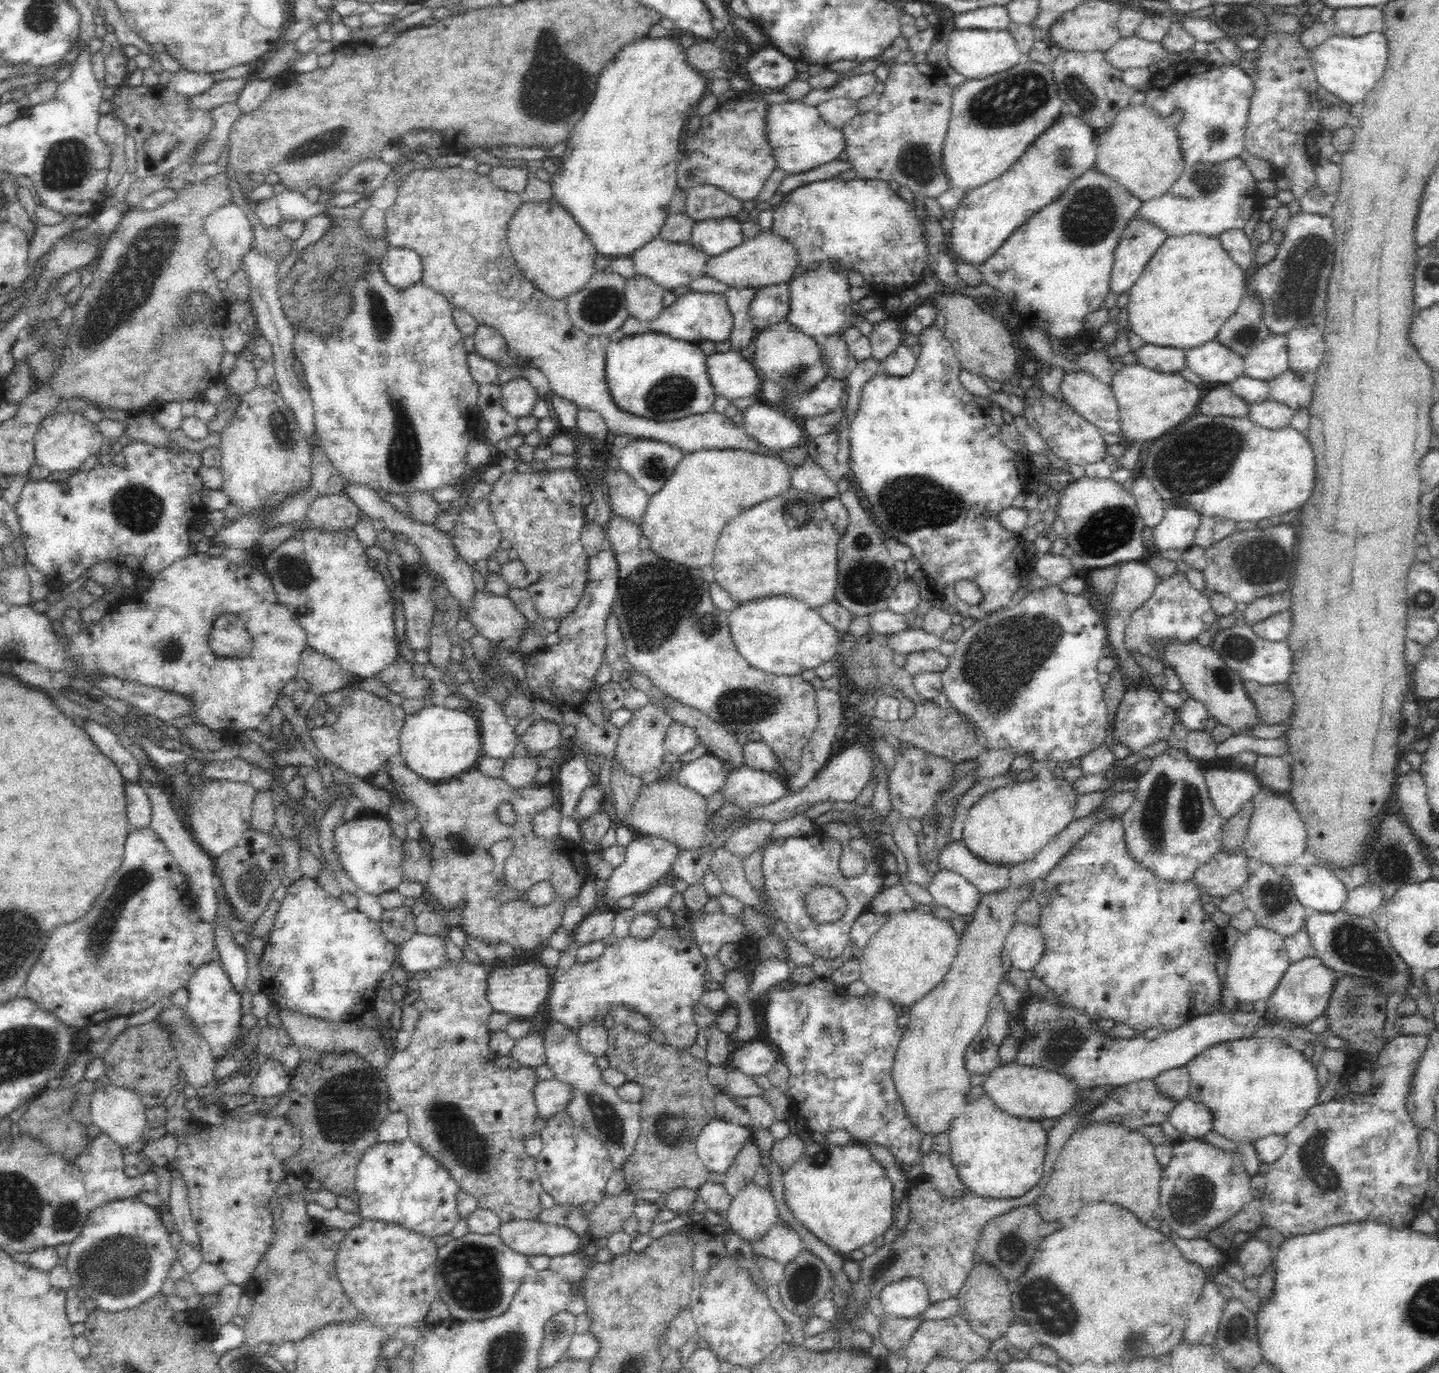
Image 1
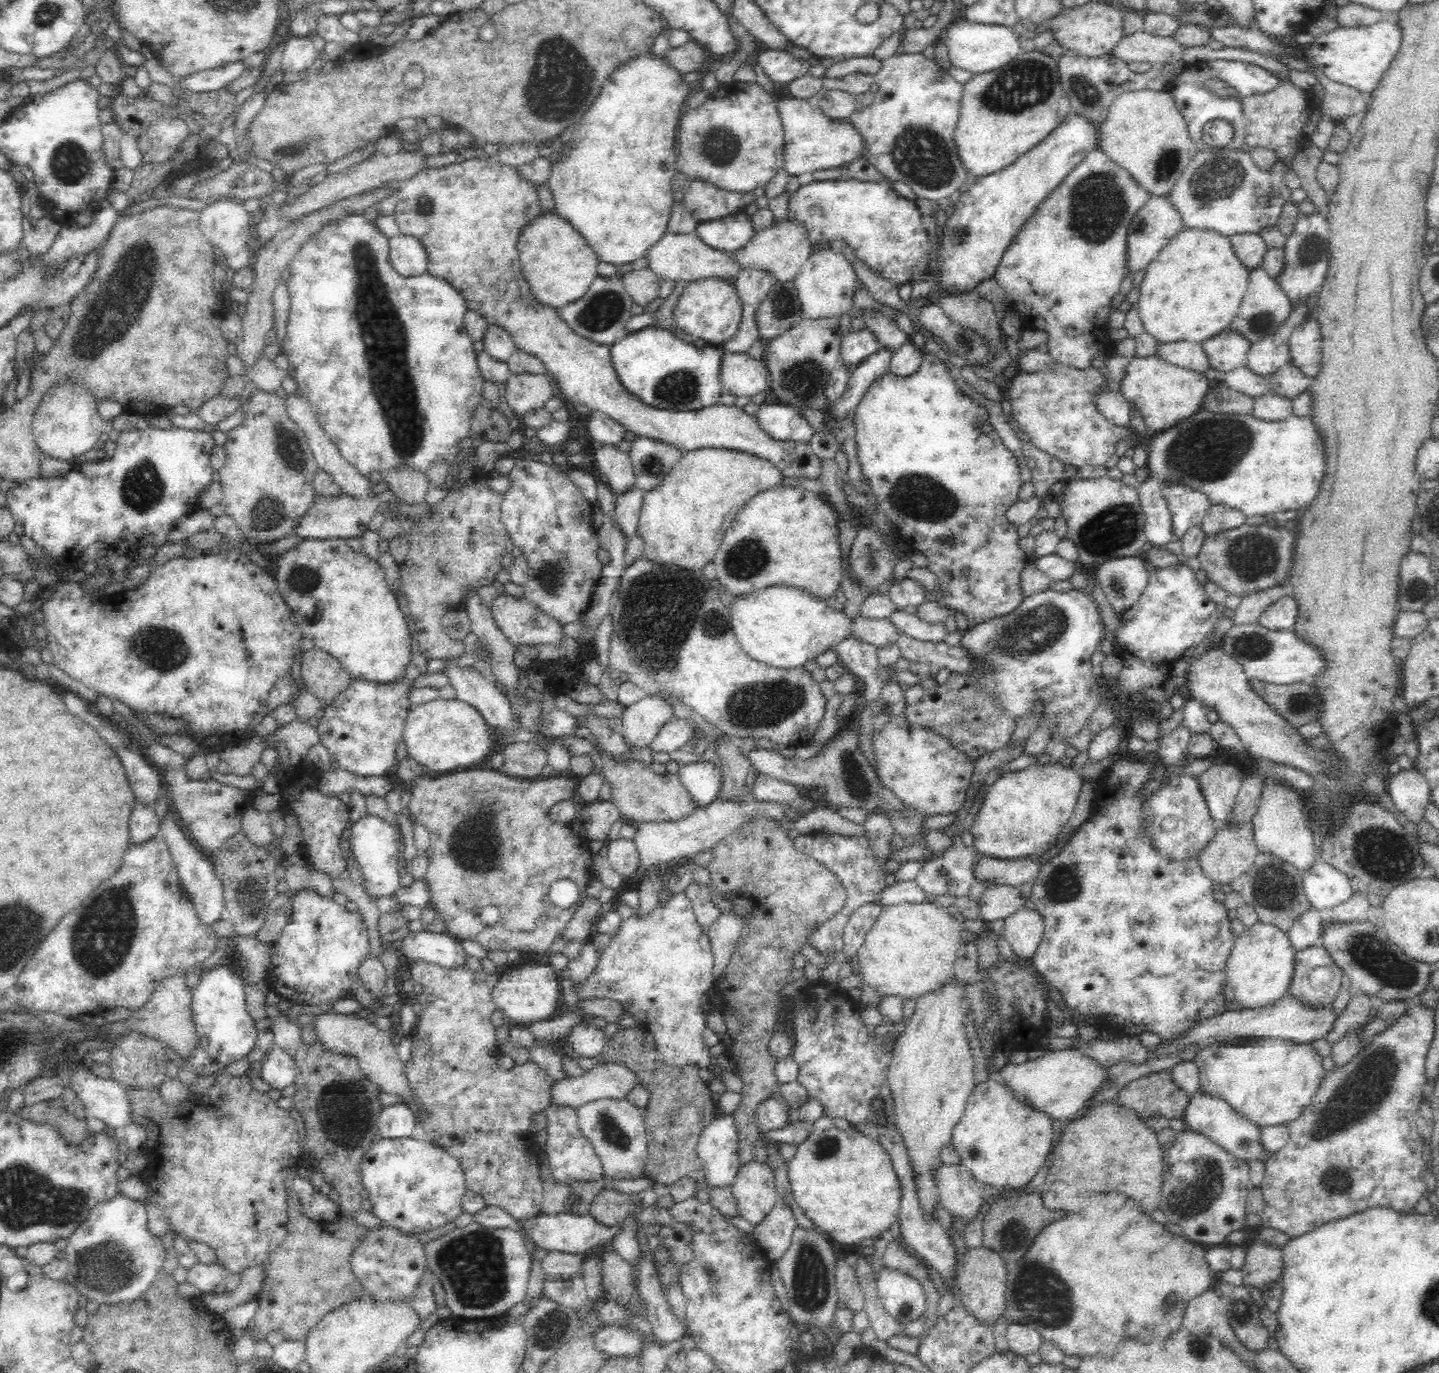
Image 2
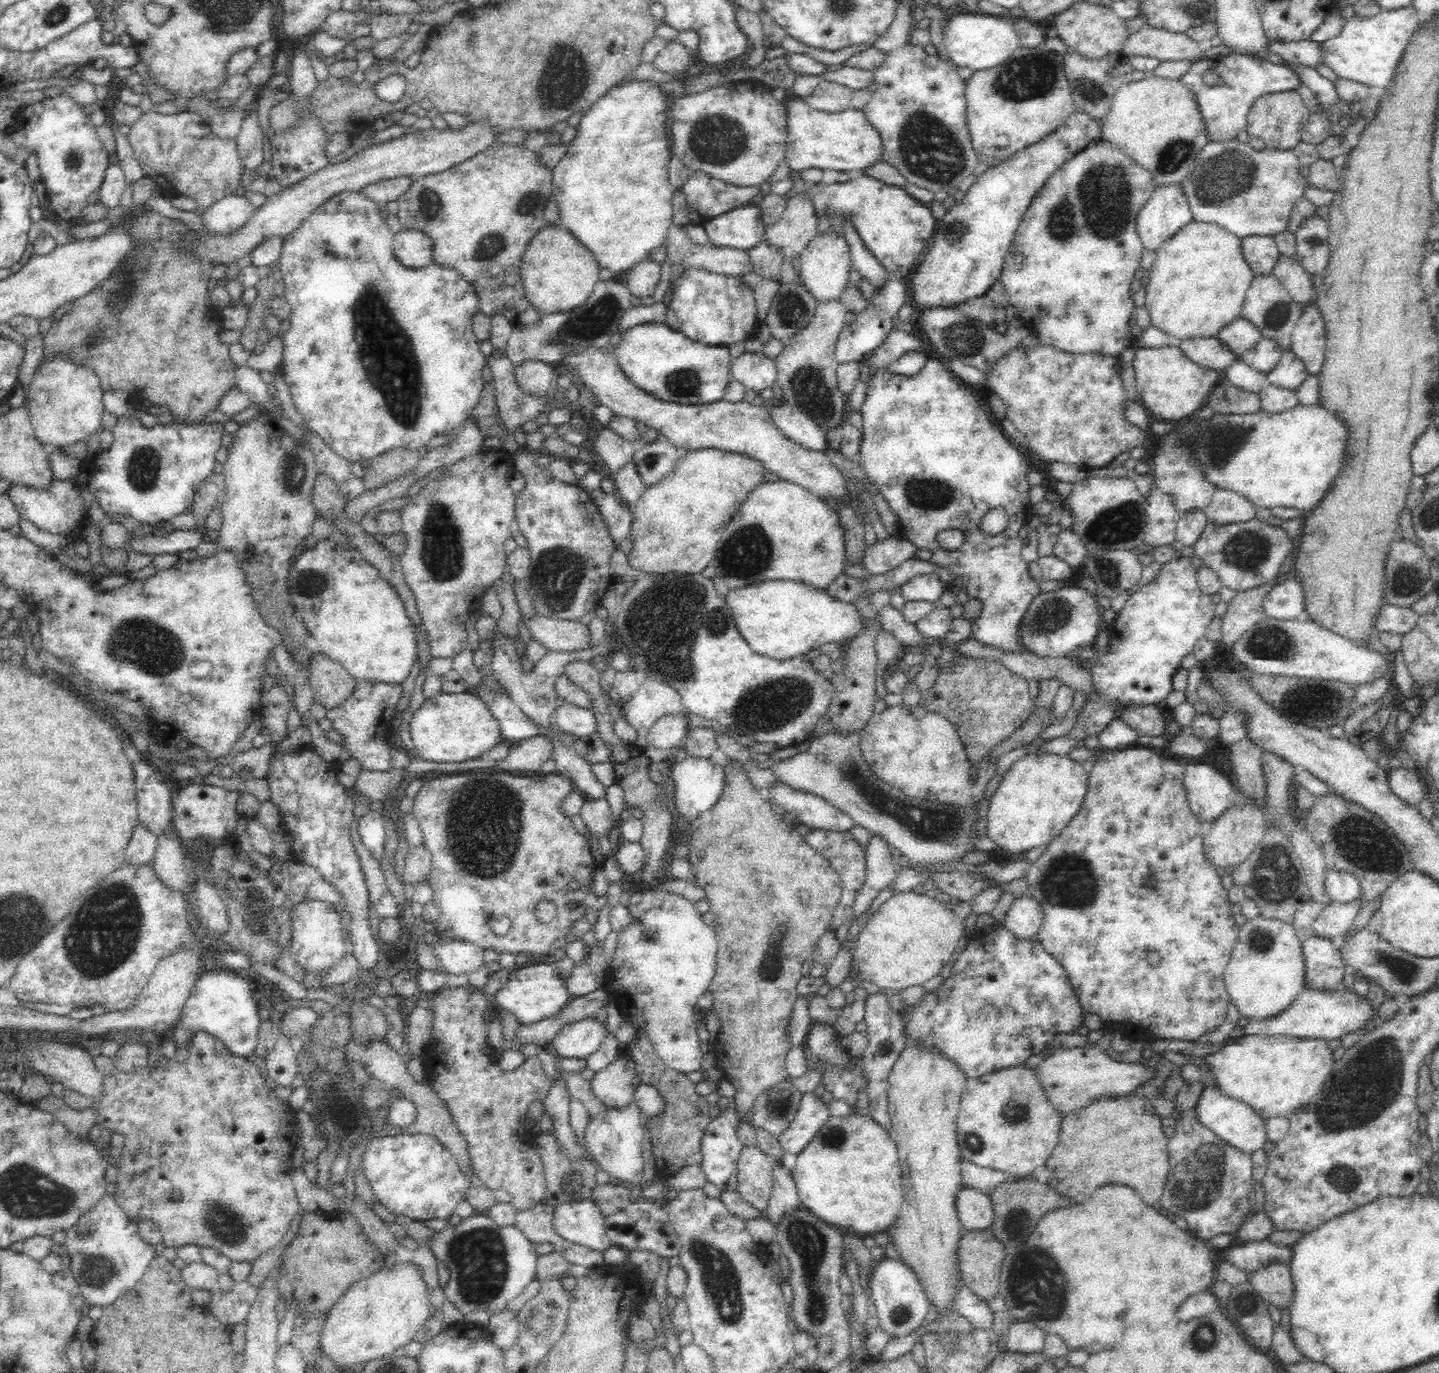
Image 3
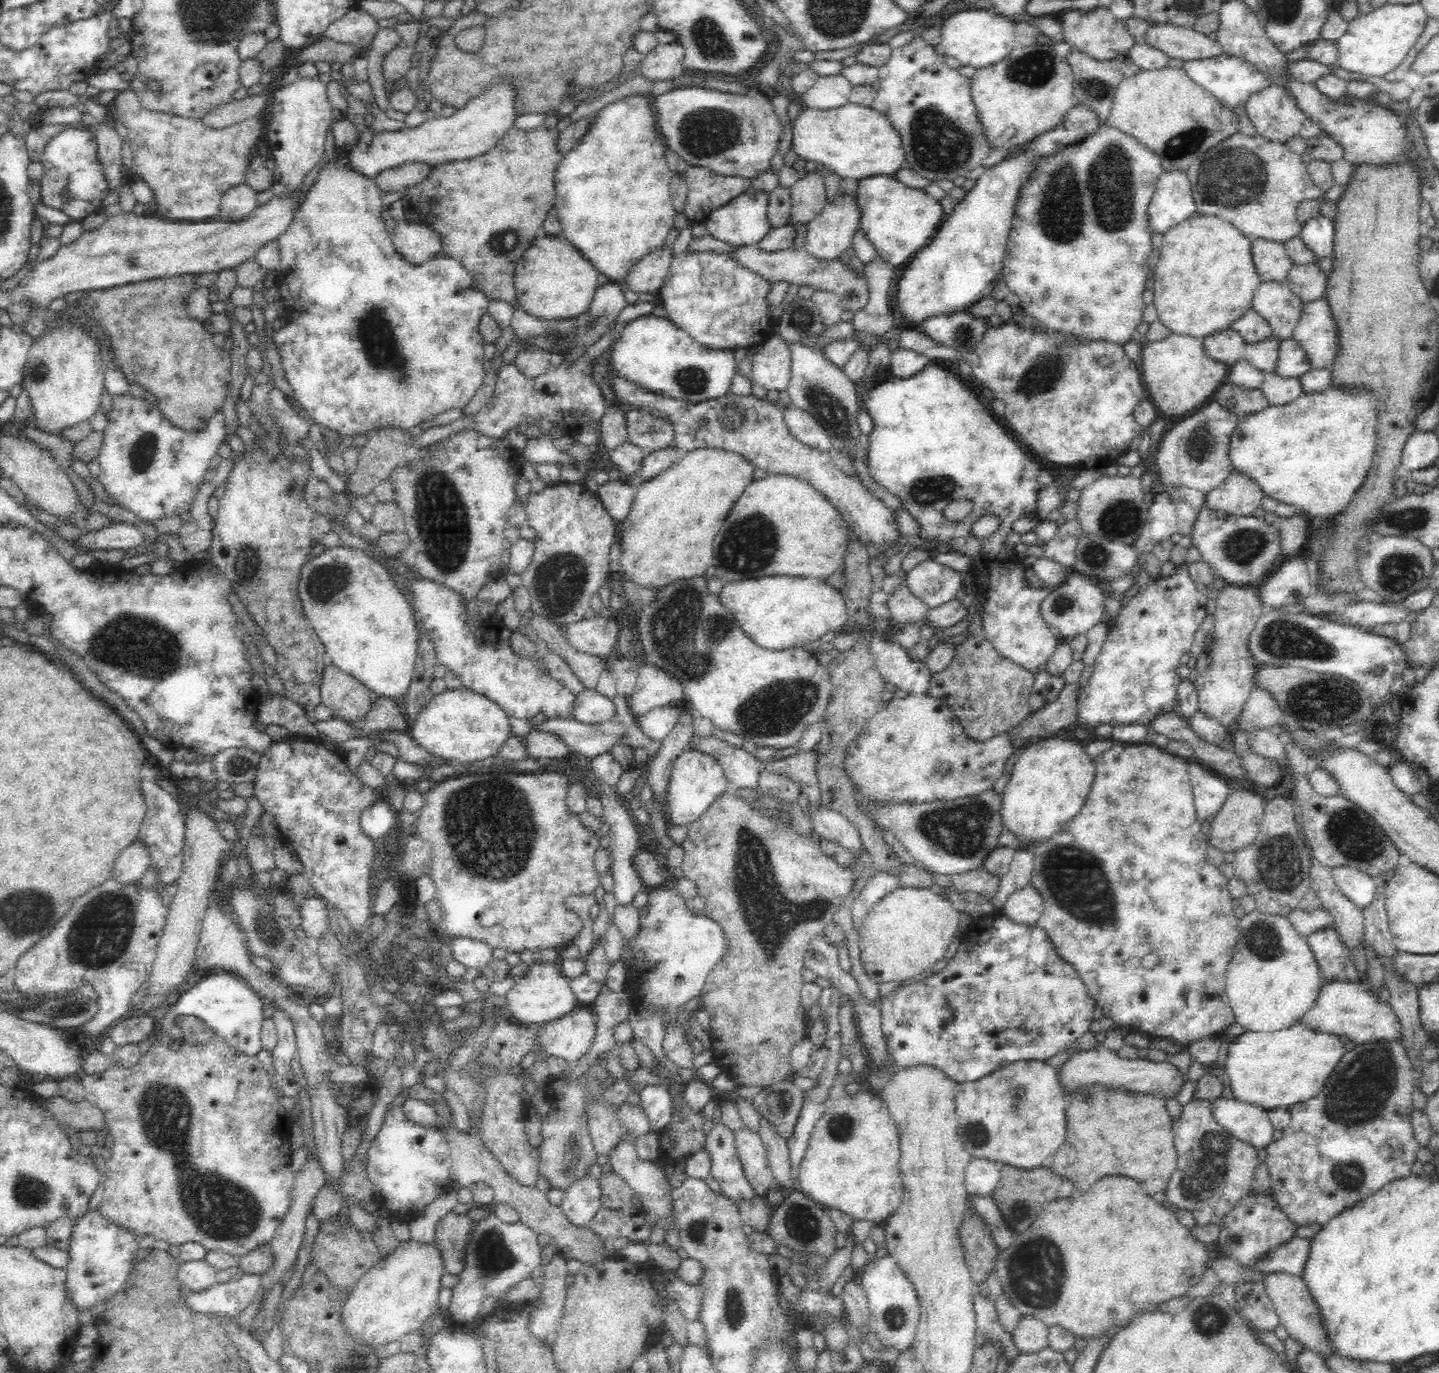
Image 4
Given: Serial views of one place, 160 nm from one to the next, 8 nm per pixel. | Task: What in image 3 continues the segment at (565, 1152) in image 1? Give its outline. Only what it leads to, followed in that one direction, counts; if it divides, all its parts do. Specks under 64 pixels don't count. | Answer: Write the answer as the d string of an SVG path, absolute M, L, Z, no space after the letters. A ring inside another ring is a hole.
M556 1078L550 1086L550 1092L543 1100L543 1105L546 1111L553 1119L555 1133L558 1141L566 1148L568 1156L574 1155L588 1157L588 1151L582 1147L582 1143L578 1142L569 1120L569 1105L570 1105L569 1085L567 1080Z

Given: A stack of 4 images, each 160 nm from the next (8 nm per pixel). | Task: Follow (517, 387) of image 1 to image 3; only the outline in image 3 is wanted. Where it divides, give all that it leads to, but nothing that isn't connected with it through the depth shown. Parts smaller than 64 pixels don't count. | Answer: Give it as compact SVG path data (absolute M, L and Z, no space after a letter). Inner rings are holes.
M526 359L515 366L515 380L528 393L542 394L552 385L555 371L551 363Z

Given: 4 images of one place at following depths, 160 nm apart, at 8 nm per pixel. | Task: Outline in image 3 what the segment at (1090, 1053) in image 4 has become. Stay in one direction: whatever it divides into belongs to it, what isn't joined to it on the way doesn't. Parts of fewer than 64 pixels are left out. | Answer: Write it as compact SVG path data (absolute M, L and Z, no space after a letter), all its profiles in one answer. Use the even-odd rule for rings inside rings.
M1108 1036L1083 1047L1052 1051L1036 1068L1054 1107L1066 1116L1069 1110L1085 1107L1098 1097L1133 1095L1146 1084L1152 1083L1158 1070L1144 1064L1116 1062L1108 1056Z

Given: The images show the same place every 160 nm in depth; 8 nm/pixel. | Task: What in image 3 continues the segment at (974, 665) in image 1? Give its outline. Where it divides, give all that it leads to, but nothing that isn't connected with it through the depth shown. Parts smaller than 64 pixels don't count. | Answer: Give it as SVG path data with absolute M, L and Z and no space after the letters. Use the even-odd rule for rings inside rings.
M1064 586L1060 590L1044 592L1034 598L1021 626L1021 638L1030 653L1037 656L1075 659L1080 647L1095 646L1098 631L1102 628L1101 611L1097 598L1080 586Z

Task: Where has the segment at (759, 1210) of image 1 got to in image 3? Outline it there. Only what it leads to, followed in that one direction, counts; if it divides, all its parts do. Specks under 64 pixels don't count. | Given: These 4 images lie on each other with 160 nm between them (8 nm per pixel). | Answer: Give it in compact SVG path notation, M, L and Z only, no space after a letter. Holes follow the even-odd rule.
M743 1145L737 1160L737 1191L762 1212L767 1209L774 1188L773 1161L758 1145Z

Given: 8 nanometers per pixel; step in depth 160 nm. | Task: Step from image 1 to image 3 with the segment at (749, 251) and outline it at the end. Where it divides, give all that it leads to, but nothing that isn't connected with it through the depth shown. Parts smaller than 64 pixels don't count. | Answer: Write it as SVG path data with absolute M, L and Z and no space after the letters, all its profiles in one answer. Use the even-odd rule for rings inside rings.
M804 189L802 192L794 192L787 199L782 218L767 226L765 239L773 246L782 247L784 251L784 260L780 265L780 284L796 282L792 257L799 256L801 250L814 238L818 217L816 205L810 193Z

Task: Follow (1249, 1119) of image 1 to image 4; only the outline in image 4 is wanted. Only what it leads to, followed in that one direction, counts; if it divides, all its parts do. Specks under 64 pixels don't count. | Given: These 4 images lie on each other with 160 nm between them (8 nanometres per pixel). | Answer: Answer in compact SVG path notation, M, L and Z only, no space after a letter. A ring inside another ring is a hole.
M1300 1021L1276 1032L1244 1032L1236 1041L1229 1044L1225 1073L1230 1083L1234 1099L1238 1099L1263 1109L1291 1107L1293 1104L1308 1101L1317 1096L1326 1085L1328 1078L1344 1057L1346 1050L1336 1033L1320 1032Z

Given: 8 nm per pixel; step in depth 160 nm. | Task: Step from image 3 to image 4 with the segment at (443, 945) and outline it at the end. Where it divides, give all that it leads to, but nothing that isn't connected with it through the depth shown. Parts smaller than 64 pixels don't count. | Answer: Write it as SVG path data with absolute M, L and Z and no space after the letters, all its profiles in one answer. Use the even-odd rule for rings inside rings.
M471 938L448 939L452 956L461 964L481 971L492 960L492 950L490 945Z

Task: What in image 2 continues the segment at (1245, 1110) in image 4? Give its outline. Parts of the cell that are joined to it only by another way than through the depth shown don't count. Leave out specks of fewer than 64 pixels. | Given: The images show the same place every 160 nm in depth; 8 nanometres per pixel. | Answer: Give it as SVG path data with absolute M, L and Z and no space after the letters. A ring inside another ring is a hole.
M1196 1092L1191 1096L1190 1104L1186 1108L1185 1125L1195 1132L1200 1132L1213 1140L1218 1146L1226 1149L1232 1155L1248 1162L1256 1160L1262 1156L1261 1127L1249 1120L1244 1114L1237 1112L1226 1099L1220 1096L1213 1096L1206 1092Z

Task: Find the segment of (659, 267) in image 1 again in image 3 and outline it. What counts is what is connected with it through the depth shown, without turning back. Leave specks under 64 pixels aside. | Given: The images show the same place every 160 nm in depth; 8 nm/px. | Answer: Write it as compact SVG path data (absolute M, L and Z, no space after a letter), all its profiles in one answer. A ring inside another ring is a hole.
M673 223L664 241L665 254L672 263L680 262L683 267L702 267L708 271L736 276L758 272L750 253L734 247L716 247L714 244L697 246L690 243L685 226Z

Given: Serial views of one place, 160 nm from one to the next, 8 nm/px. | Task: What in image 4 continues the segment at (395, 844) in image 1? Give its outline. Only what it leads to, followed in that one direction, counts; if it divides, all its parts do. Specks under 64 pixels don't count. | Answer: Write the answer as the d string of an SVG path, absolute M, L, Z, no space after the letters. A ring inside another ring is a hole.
M383 794L361 814L362 831L376 840L386 834L395 823L394 809Z

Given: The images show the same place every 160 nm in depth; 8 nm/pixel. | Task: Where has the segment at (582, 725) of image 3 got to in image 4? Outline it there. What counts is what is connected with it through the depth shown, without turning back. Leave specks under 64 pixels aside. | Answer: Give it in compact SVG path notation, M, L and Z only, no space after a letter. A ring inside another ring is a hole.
M595 688L582 689L577 694L574 705L574 720L585 724L600 724L615 714L614 700L600 694Z

